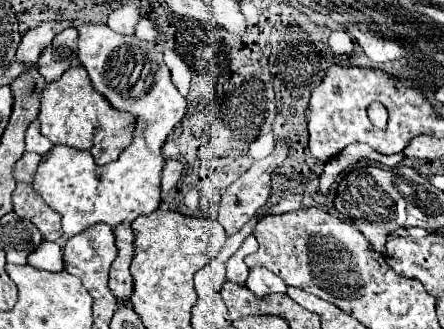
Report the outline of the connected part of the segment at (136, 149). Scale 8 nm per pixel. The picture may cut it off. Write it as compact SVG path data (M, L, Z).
M80 24L78 26L78 60L88 70L88 76L92 80L92 86L106 96L106 100L116 106L118 110L126 110L134 116L138 116L134 142L130 148L126 148L118 160L96 166L92 154L68 148L68 146L54 146L50 150L50 158L46 162L40 162L38 172L34 176L34 188L36 192L46 200L48 206L52 206L56 212L62 214L62 230L64 236L58 242L66 242L74 234L82 232L84 228L106 222L108 226L118 226L120 222L134 222L140 214L150 214L160 206L160 172L164 166L164 158L160 154L166 136L172 132L172 128L182 120L186 112L186 98L176 90L170 78L170 70L162 60L162 52L156 50L156 42L144 42L136 36L124 36L108 28L106 24Z

